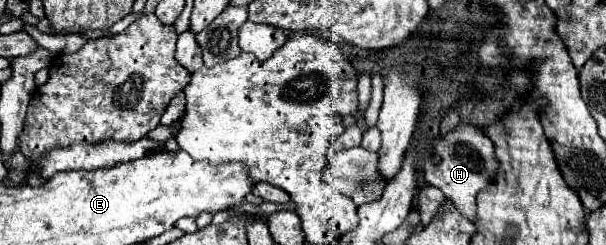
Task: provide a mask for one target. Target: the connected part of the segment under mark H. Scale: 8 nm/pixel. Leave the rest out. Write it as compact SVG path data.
M456 127L454 131L446 135L438 135L432 147L432 153L440 157L440 163L420 163L420 169L426 177L426 181L434 187L438 187L448 199L454 201L456 209L466 215L470 221L476 219L476 195L486 183L494 179L494 173L498 171L498 161L494 159L494 145L492 141L478 131L478 127Z

